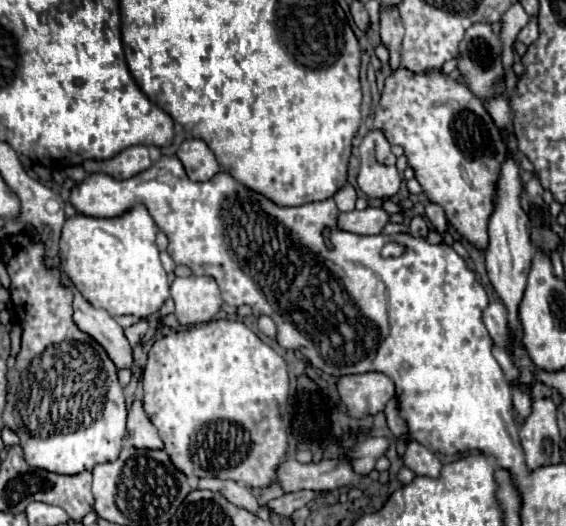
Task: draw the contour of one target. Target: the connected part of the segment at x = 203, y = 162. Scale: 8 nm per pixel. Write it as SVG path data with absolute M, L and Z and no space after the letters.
M184 140L176 152L190 180L210 180L218 172L218 162L202 140Z

